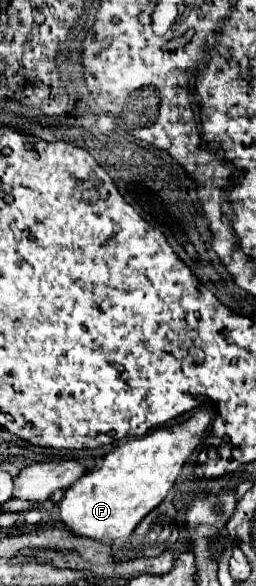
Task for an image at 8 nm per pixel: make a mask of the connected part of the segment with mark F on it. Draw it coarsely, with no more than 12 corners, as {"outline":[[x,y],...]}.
{"outline":[[210,413],[134,437],[66,489],[78,535],[126,539],[166,499]]}

